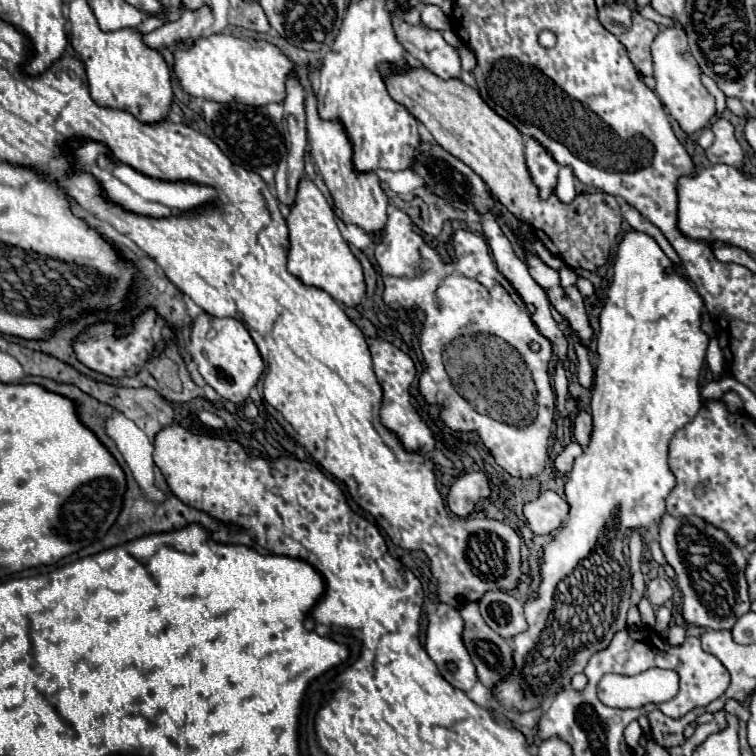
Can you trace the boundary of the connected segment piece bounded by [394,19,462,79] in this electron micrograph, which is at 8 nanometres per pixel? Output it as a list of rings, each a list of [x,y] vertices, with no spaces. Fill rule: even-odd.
[[[394,19],[396,35],[402,47],[430,69],[440,79],[462,79],[462,65],[456,47],[448,45],[440,31],[426,29],[424,25],[408,25],[402,19]]]

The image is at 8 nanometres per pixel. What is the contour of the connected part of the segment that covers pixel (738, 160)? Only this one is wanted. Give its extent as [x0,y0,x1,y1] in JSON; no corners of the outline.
[706,119,744,167]

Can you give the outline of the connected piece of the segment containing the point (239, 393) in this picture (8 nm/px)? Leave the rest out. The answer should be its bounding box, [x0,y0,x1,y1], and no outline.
[190,313,264,403]

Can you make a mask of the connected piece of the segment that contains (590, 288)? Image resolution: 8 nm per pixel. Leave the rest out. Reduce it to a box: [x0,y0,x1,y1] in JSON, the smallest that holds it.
[574,275,594,297]

